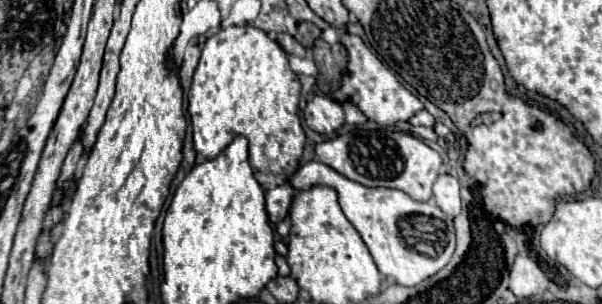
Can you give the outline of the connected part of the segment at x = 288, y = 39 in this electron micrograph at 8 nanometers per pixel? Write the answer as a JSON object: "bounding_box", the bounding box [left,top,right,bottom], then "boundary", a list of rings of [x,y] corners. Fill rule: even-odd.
{"bounding_box":[277,32,305,56],"boundary":[[[279,32],[277,34],[277,42],[283,46],[283,50],[287,54],[297,54],[297,56],[305,56],[305,48],[287,32]]]}

